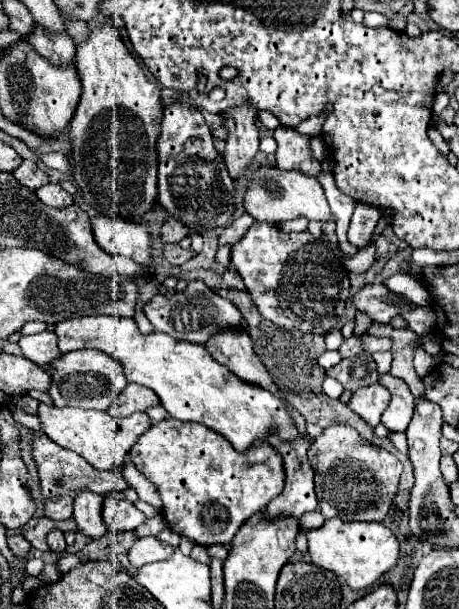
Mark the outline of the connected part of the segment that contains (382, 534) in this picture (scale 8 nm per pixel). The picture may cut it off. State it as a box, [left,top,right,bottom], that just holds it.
[306,519,400,591]

